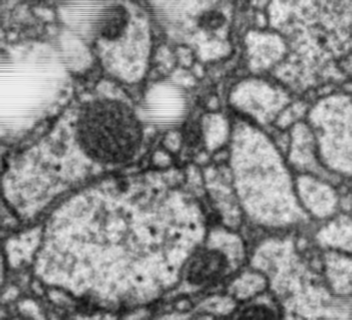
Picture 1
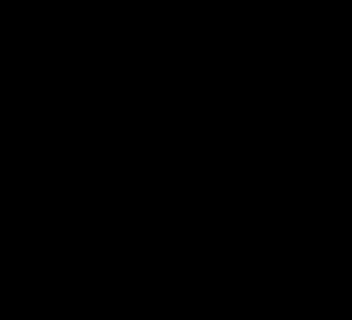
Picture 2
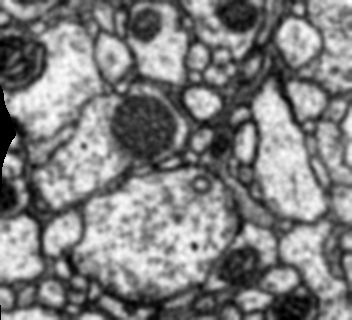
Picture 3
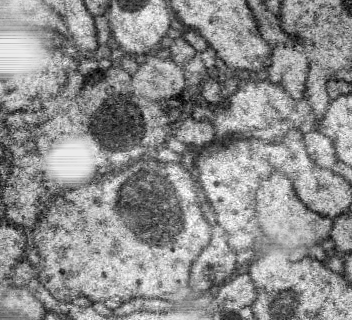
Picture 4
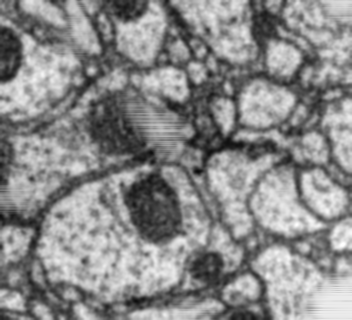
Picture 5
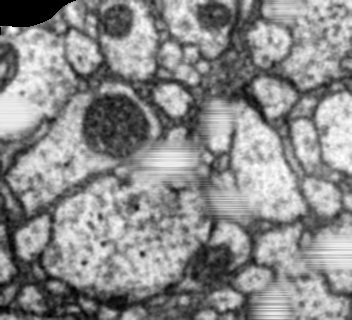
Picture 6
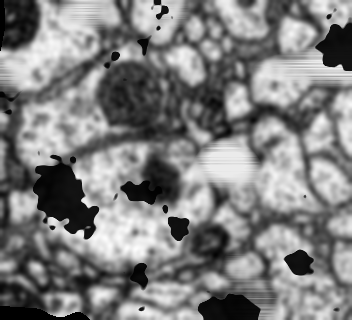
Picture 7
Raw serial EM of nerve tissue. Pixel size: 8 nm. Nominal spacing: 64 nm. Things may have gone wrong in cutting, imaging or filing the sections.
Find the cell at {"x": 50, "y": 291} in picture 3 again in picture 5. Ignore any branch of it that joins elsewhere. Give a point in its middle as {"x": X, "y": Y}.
{"x": 46, "y": 317}

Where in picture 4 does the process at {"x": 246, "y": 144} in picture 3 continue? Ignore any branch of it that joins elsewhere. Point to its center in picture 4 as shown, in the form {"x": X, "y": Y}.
{"x": 212, "y": 93}

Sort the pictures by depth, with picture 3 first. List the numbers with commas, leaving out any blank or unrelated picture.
3, 6, 1, 7, 5, 4

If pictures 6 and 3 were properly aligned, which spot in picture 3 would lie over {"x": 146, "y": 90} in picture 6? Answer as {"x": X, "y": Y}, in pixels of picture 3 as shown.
{"x": 173, "y": 90}

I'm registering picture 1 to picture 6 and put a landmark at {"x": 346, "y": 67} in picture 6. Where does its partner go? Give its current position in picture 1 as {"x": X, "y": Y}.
{"x": 341, "y": 70}

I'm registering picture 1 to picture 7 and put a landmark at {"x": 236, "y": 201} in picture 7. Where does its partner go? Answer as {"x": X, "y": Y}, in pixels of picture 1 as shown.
{"x": 226, "y": 225}

